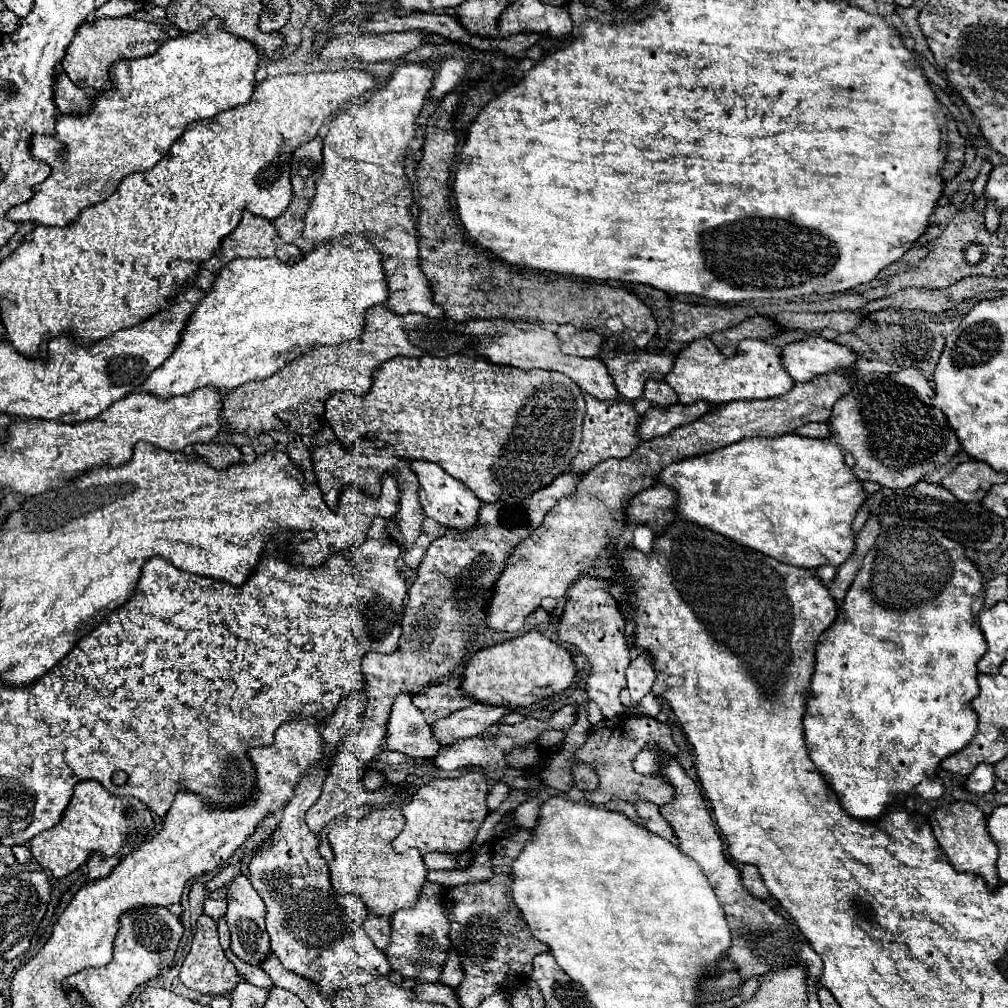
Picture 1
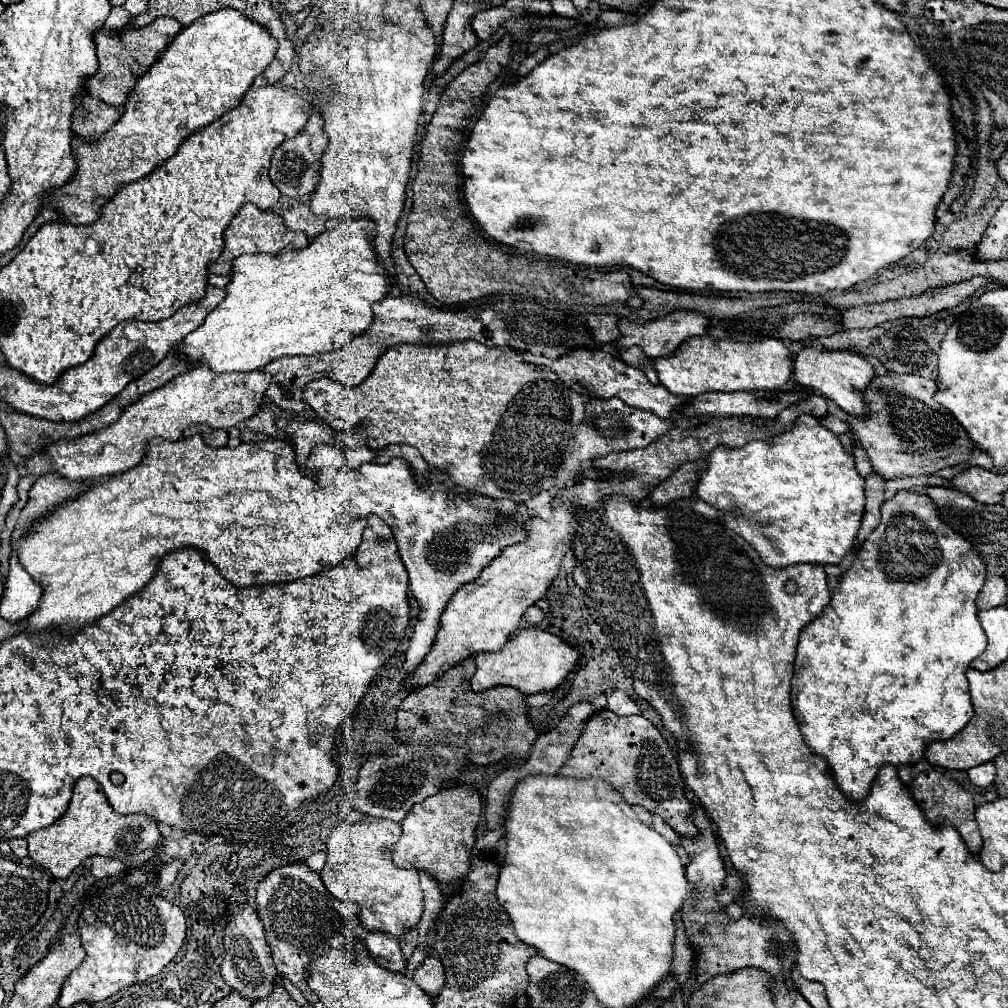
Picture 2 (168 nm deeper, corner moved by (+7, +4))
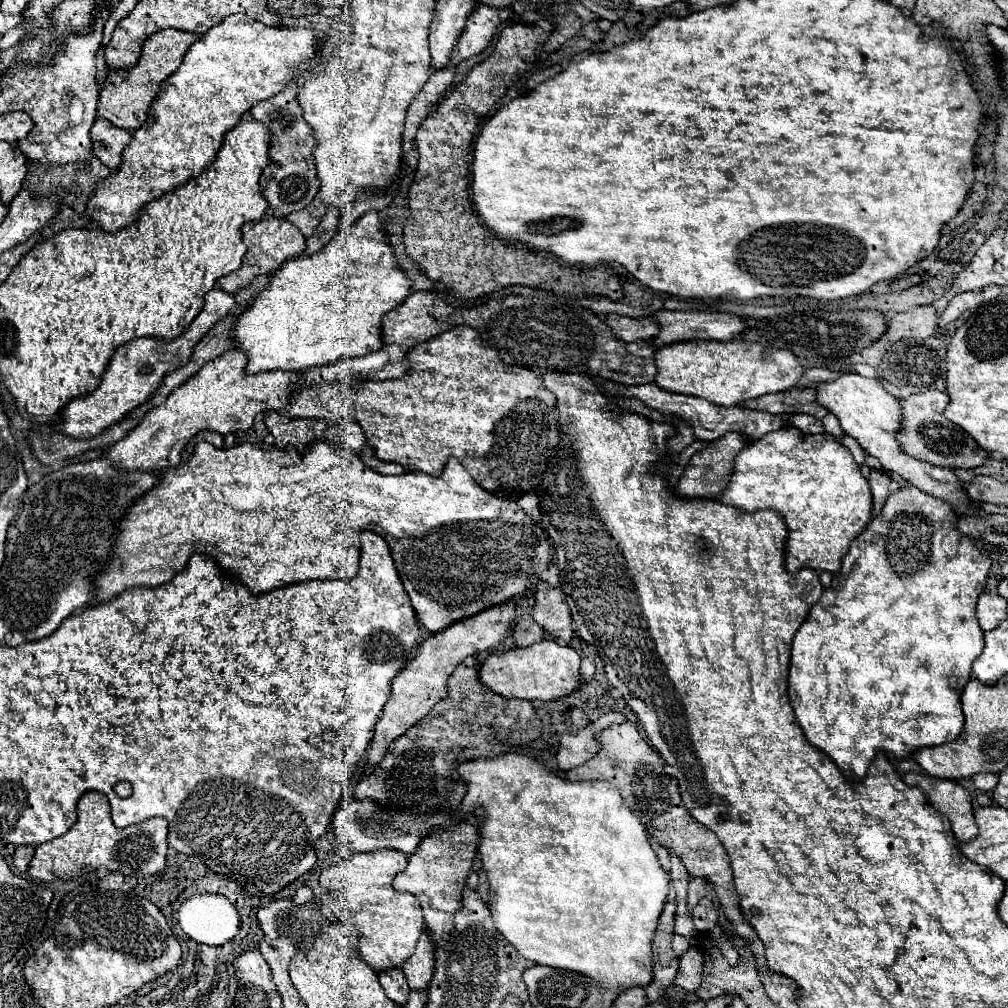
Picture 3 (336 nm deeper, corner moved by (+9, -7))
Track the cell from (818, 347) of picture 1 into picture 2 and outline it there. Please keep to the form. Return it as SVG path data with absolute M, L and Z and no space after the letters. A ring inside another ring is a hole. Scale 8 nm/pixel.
M808 345L794 355L794 377L802 387L832 399L844 413L852 417L866 417L868 407L864 401L864 391L874 377L874 367L864 357L852 351L816 351L812 345Z

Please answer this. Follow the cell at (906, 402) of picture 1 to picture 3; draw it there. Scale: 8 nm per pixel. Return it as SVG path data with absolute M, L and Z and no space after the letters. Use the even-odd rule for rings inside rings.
M938 390L912 394L910 398L900 400L902 428L898 432L898 444L900 444L902 452L906 456L928 462L932 466L952 468L952 470L976 468L976 466L984 464L988 454L982 452L982 448L978 448L978 444L962 428L958 428L956 424L952 424L950 420L944 418L946 404L948 404L946 392L938 392Z

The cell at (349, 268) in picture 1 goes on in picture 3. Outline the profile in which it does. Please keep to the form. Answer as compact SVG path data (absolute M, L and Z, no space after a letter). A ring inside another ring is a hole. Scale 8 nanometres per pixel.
M366 212L354 226L340 230L320 252L286 260L268 276L268 284L252 304L236 316L232 326L234 348L248 356L246 374L268 370L302 370L310 366L324 366L340 358L354 358L374 352L382 344L380 320L394 306L402 304L410 294L410 280L400 270L376 212Z

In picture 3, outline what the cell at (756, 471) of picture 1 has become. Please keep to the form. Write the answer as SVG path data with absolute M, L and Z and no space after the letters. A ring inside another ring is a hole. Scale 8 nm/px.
M780 428L742 448L736 454L732 478L726 484L720 502L744 512L774 510L784 518L788 526L784 564L790 574L796 574L802 568L812 568L816 572L826 570L832 574L838 572L842 556L848 552L854 536L860 536L868 526L872 510L868 480L860 474L860 466L854 462L850 450L836 440L826 440L822 434L804 434L798 428Z

